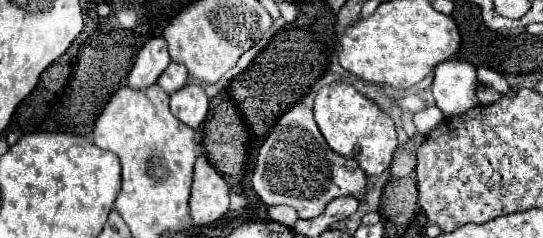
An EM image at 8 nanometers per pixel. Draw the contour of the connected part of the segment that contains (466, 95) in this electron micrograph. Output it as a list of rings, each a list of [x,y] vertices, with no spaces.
[[[446,60],[436,66],[432,92],[444,116],[458,116],[478,106],[476,68],[468,62]]]

